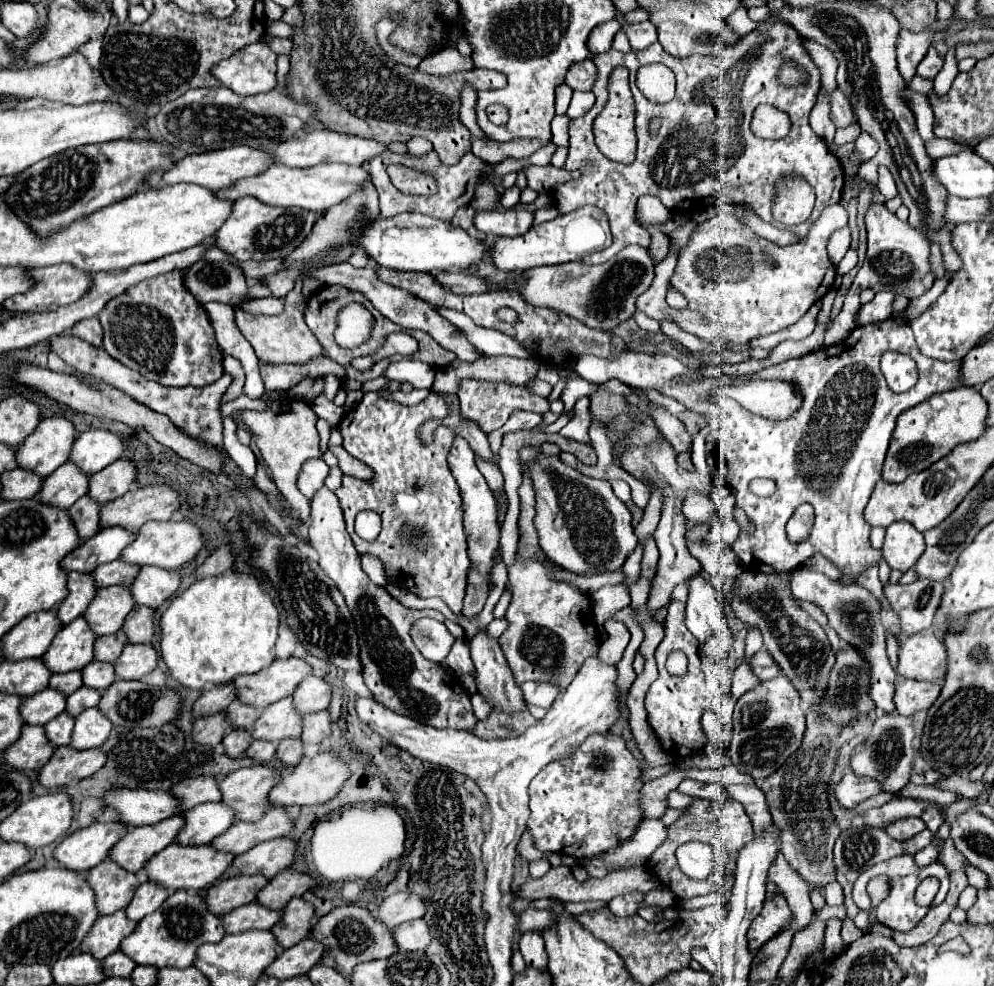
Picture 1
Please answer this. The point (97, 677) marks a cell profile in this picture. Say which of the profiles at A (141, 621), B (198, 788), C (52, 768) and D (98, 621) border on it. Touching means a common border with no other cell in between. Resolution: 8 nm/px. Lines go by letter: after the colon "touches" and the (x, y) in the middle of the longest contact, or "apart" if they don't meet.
A: apart
B: apart
C: apart
D: apart

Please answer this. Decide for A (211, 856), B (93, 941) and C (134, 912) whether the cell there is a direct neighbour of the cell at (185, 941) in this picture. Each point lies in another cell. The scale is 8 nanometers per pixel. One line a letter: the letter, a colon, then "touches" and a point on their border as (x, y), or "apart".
A: touches (189, 890)
B: touches (127, 935)
C: touches (154, 910)

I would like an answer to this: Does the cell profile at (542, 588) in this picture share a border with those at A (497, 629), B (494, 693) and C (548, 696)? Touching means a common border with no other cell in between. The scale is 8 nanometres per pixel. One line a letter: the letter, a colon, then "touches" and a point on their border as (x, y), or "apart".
A: touches (506, 628)
B: touches (508, 662)
C: touches (543, 681)

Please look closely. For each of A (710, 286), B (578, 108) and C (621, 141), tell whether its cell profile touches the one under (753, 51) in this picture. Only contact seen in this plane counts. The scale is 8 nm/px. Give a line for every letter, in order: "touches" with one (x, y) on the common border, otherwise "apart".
A: touches (818, 216)
B: touches (590, 108)
C: touches (634, 118)

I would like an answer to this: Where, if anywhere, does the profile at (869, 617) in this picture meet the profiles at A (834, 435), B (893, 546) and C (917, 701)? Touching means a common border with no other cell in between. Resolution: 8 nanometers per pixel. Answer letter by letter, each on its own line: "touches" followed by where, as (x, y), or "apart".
A: touches (846, 582)
B: apart
C: touches (893, 695)

